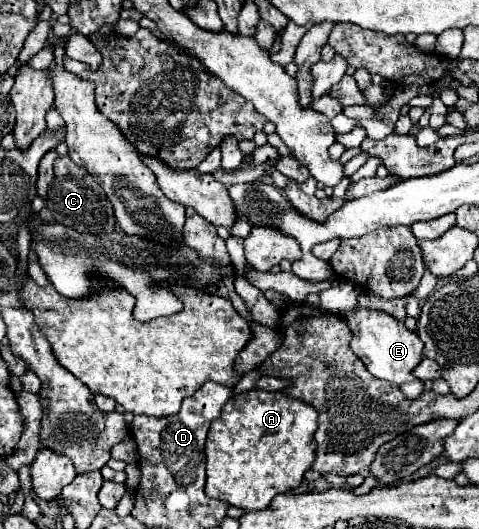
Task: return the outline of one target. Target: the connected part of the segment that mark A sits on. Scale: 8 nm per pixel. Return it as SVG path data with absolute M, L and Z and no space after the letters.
M254 388L250 392L232 396L222 408L220 418L210 424L208 440L206 440L206 494L210 498L218 498L228 502L230 506L238 506L242 510L264 510L270 506L276 494L294 490L300 486L304 472L314 462L316 440L314 432L318 426L318 412L306 402L286 396L284 392L266 392Z

